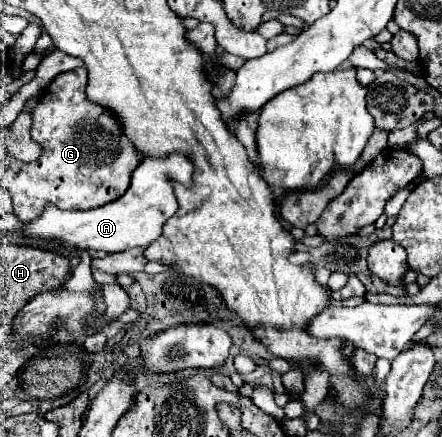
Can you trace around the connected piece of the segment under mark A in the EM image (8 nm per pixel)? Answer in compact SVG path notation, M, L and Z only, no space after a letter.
M171 154L167 158L145 158L131 174L131 184L127 192L113 200L111 204L87 210L87 212L67 212L53 204L47 204L43 214L21 226L21 234L33 242L41 244L61 244L79 250L103 250L103 252L123 252L131 248L145 248L159 238L161 226L177 210L177 198L173 194L171 180L191 186L193 164L183 154Z

